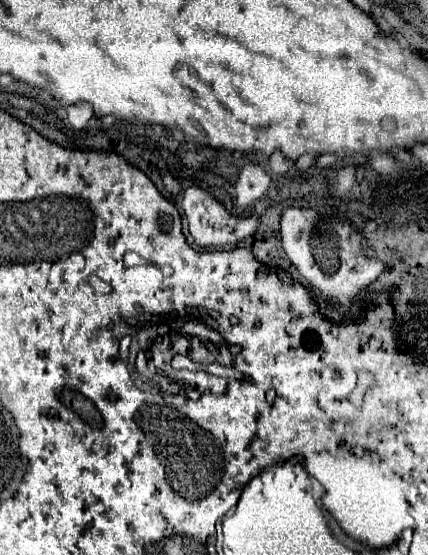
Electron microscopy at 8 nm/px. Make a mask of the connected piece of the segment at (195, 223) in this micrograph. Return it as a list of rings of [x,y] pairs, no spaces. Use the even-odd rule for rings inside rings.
[[[190,186],[188,190],[183,192],[181,208],[186,212],[188,218],[188,226],[190,226],[190,234],[194,236],[194,242],[200,246],[226,246],[226,244],[236,244],[248,236],[252,236],[258,228],[258,218],[250,216],[250,218],[238,218],[232,216],[224,204],[220,204],[216,198],[212,198],[208,192],[204,192],[198,186]]]

